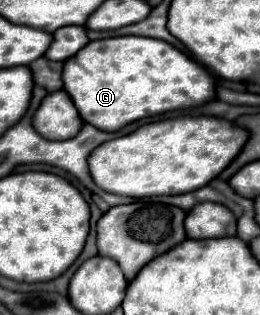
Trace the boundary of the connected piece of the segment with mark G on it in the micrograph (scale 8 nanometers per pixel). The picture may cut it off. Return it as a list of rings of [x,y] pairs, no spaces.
[[[119,36],[89,42],[83,50],[79,50],[79,54],[75,54],[75,58],[69,58],[65,62],[63,84],[73,104],[77,106],[81,118],[87,124],[93,124],[95,128],[107,132],[117,132],[123,126],[137,122],[141,118],[151,118],[173,110],[197,108],[201,104],[215,100],[217,96],[215,78],[205,66],[191,60],[187,54],[183,54],[181,50],[163,40],[143,36]]]

